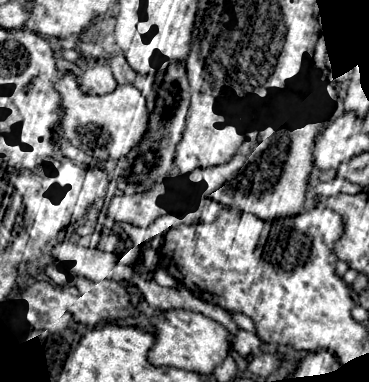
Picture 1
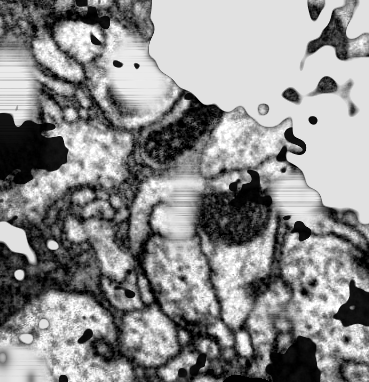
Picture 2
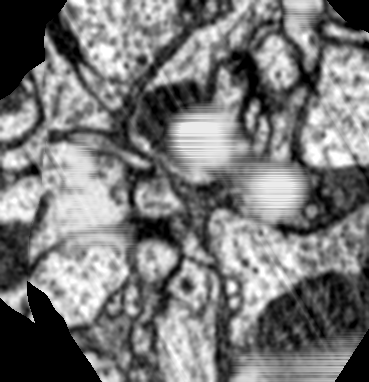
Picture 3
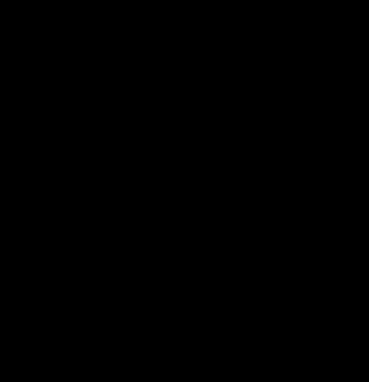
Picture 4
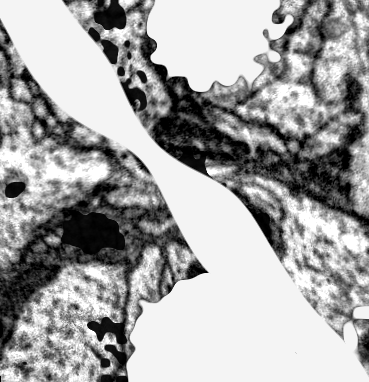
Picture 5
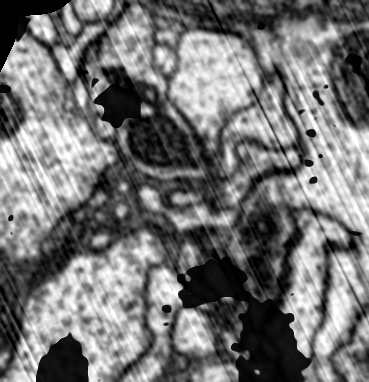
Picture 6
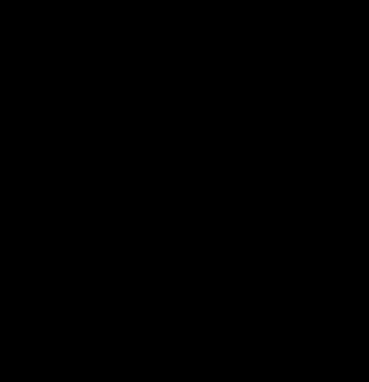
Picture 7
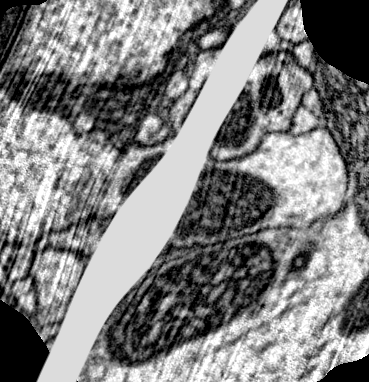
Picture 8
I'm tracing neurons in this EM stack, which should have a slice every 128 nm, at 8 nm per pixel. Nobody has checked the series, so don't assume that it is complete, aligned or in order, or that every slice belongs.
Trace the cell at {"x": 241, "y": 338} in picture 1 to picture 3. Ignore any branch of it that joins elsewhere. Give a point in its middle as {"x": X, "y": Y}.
{"x": 299, "y": 30}

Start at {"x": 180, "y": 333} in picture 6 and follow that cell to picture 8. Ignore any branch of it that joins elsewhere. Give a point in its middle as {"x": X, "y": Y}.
{"x": 56, "y": 276}

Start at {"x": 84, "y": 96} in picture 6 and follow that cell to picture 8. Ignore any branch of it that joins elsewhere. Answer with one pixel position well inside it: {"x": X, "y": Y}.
{"x": 215, "y": 38}

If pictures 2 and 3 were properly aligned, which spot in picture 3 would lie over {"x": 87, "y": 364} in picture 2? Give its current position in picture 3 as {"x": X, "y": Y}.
{"x": 360, "y": 81}

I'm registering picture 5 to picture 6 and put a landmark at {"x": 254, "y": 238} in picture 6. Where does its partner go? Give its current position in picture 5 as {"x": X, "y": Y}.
{"x": 275, "y": 223}

